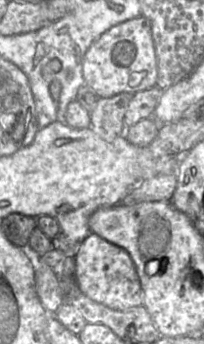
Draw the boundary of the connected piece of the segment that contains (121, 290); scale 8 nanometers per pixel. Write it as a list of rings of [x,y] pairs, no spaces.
[[[91,233],[76,246],[74,279],[84,295],[108,308],[127,310],[143,304],[144,292],[131,256],[97,234]]]

